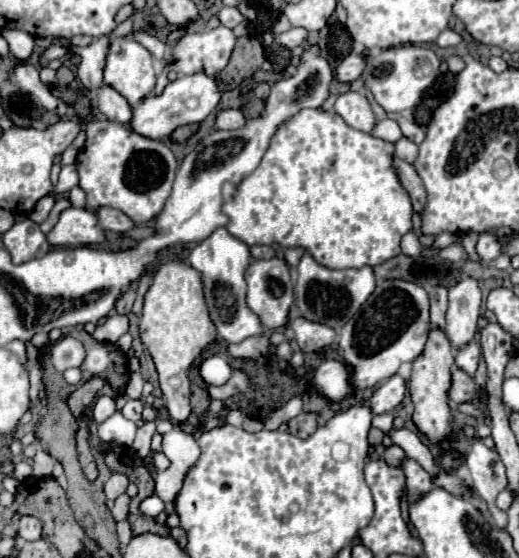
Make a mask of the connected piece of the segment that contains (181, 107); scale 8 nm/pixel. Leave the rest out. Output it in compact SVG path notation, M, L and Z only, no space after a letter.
M195 73L195 75L185 75L175 81L171 81L163 95L159 97L147 97L139 105L133 107L133 119L131 127L135 133L155 139L155 141L169 141L169 135L179 127L187 123L201 123L219 103L221 91L217 89L215 77L207 77L205 73Z

